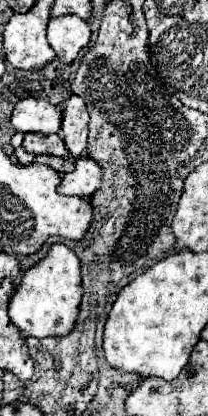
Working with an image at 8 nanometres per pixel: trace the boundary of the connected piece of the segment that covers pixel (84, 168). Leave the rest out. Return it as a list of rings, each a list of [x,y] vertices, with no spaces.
[[[80,157],[76,161],[76,169],[72,173],[62,175],[60,191],[66,195],[90,197],[94,191],[98,191],[100,185],[102,185],[102,167],[90,157]]]

